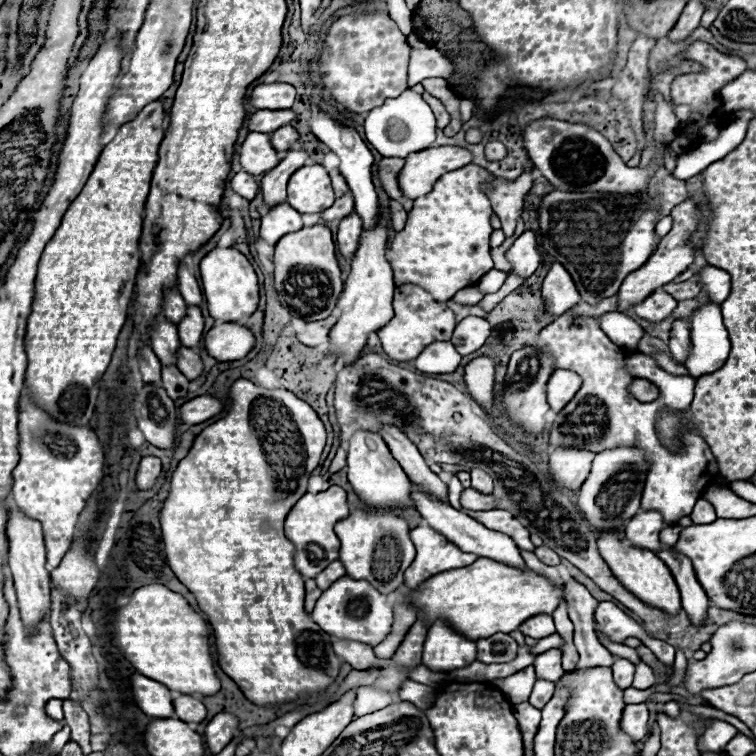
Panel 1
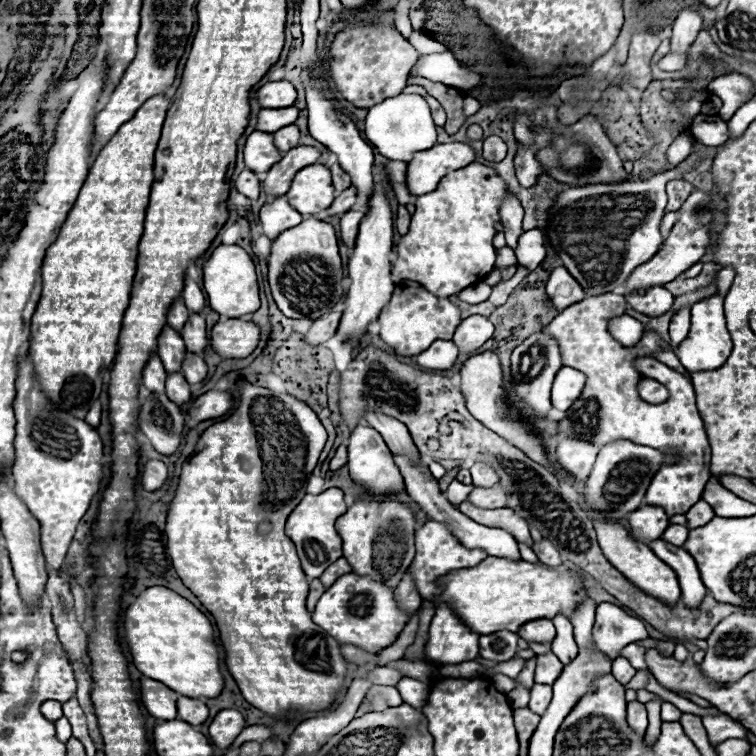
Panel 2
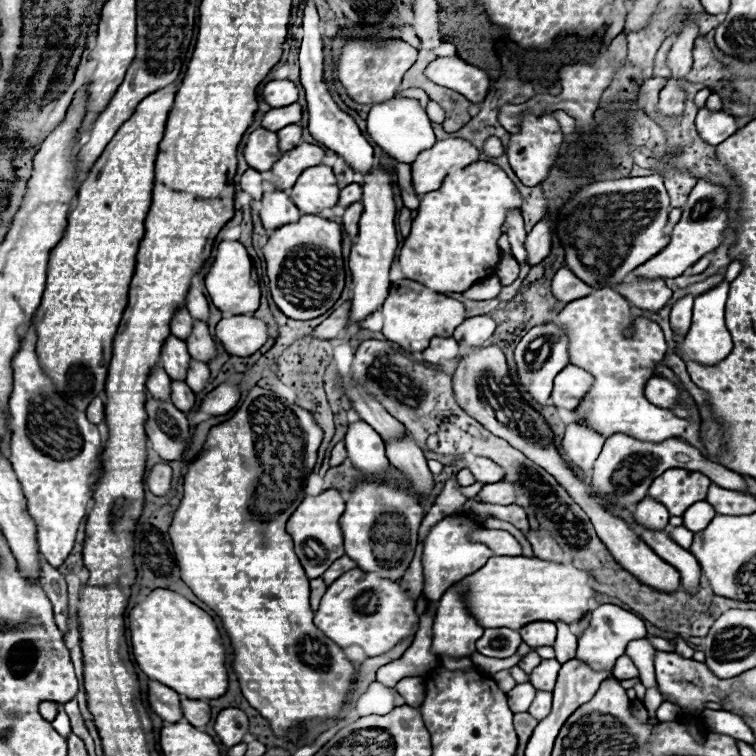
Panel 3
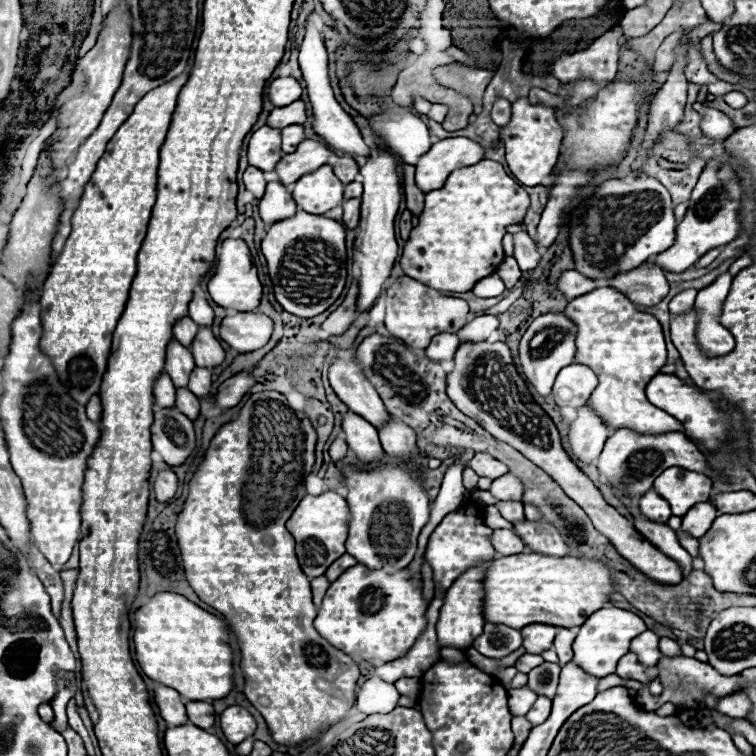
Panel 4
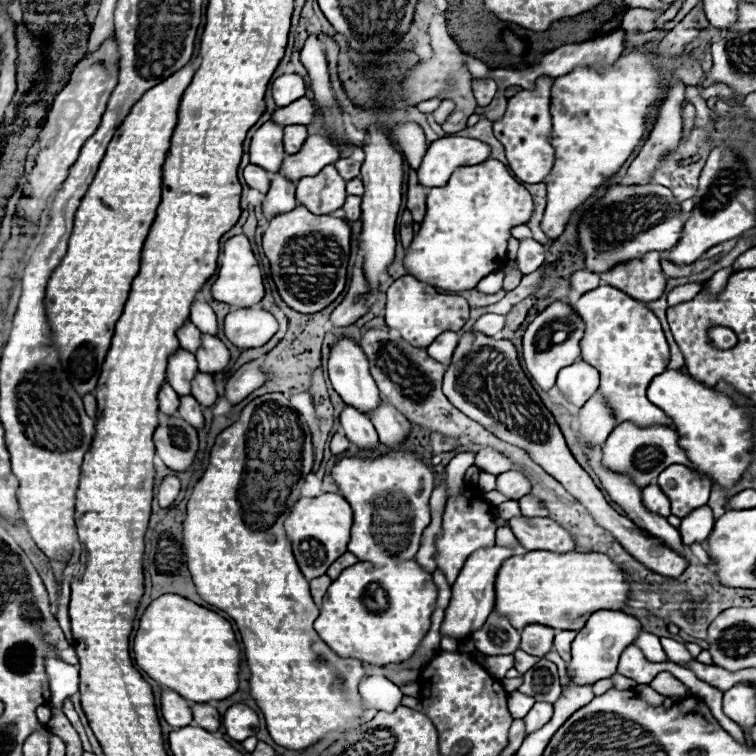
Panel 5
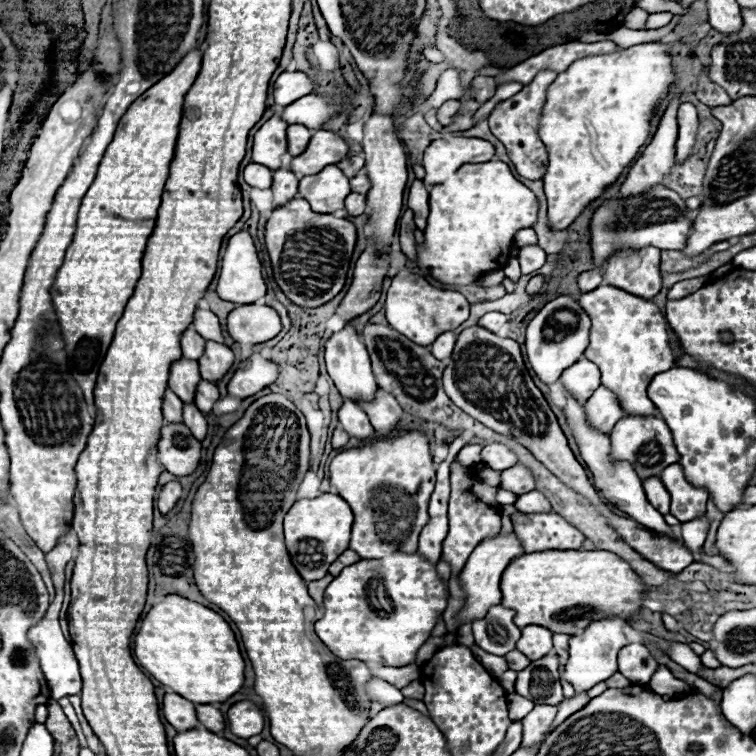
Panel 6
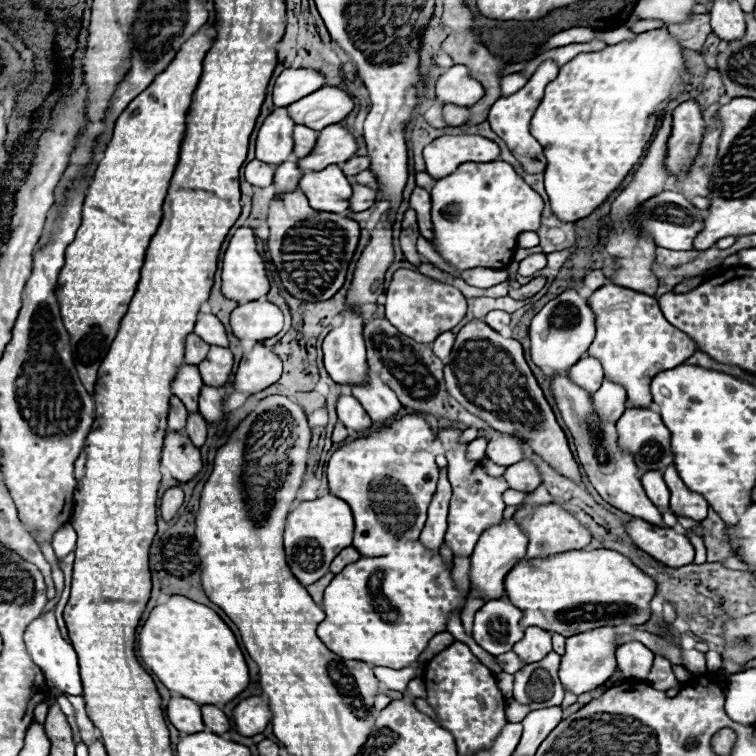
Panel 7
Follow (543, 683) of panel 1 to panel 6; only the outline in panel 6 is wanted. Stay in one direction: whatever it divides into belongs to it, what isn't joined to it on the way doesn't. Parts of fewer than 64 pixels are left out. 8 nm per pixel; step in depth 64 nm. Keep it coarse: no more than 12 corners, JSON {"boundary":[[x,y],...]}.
{"boundary":[[538,704],[526,718],[522,748],[550,732],[558,706]]}

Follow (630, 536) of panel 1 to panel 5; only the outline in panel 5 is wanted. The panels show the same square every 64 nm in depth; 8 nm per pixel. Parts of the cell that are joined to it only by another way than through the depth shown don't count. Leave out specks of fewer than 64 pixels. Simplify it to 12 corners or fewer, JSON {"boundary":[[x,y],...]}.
{"boundary":[[658,484],[642,490],[644,506],[660,516],[670,516],[670,500]]}

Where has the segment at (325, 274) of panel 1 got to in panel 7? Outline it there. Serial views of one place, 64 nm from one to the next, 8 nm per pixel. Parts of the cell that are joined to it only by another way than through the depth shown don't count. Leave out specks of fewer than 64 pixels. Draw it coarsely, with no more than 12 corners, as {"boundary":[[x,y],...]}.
{"boundary":[[270,200],[270,254],[286,290],[332,298],[358,222],[308,206]]}

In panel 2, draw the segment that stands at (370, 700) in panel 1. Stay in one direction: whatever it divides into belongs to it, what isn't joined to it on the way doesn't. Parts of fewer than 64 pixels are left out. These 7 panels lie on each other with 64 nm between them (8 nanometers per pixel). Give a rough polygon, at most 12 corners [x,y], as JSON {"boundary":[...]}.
{"boundary":[[371,686],[364,700],[375,693],[384,697],[390,707],[399,706],[403,700],[395,687]]}

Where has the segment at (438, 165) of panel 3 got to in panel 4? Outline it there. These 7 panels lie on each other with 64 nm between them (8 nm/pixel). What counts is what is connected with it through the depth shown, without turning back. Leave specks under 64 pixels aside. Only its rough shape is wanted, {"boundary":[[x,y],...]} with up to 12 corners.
{"boundary":[[444,138],[416,164],[422,192],[452,170],[478,164],[486,150],[470,138]]}

